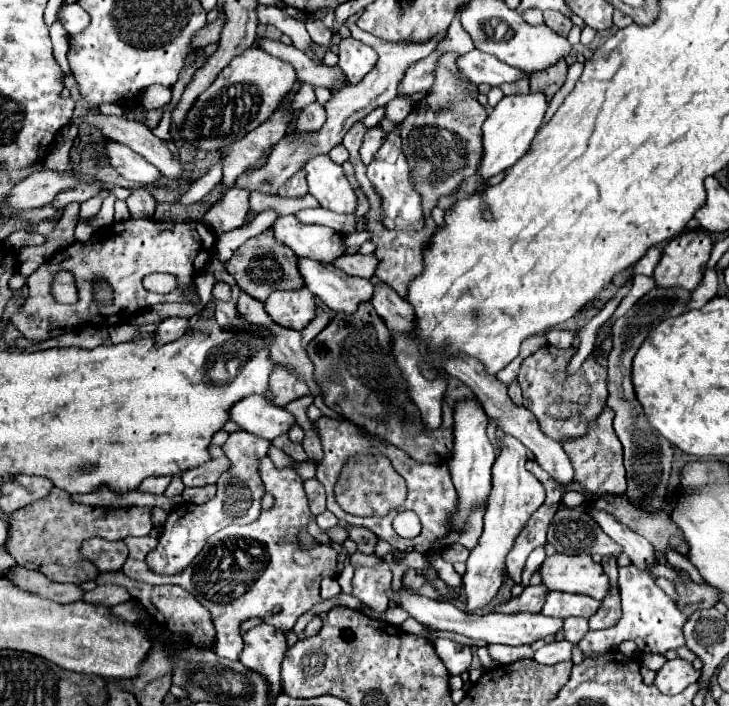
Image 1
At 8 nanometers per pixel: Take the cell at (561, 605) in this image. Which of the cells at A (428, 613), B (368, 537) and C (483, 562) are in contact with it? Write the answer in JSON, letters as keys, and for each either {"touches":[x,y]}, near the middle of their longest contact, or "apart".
{"A":{"touches":[551,616]},"B":"apart","C":"apart"}

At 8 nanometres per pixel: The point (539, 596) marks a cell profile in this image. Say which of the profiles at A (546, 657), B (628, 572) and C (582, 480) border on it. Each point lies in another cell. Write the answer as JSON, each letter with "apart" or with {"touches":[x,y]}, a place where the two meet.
{"A":"apart","B":"apart","C":"apart"}

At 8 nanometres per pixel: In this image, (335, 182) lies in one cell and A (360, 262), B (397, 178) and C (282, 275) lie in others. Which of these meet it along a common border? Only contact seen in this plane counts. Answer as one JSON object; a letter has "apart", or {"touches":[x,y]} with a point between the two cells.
{"A":"apart","B":"apart","C":"apart"}

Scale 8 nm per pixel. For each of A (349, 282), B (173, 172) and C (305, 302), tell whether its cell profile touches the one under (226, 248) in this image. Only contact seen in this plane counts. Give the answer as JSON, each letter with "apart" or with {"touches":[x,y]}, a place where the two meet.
{"A":"apart","B":"apart","C":"apart"}

